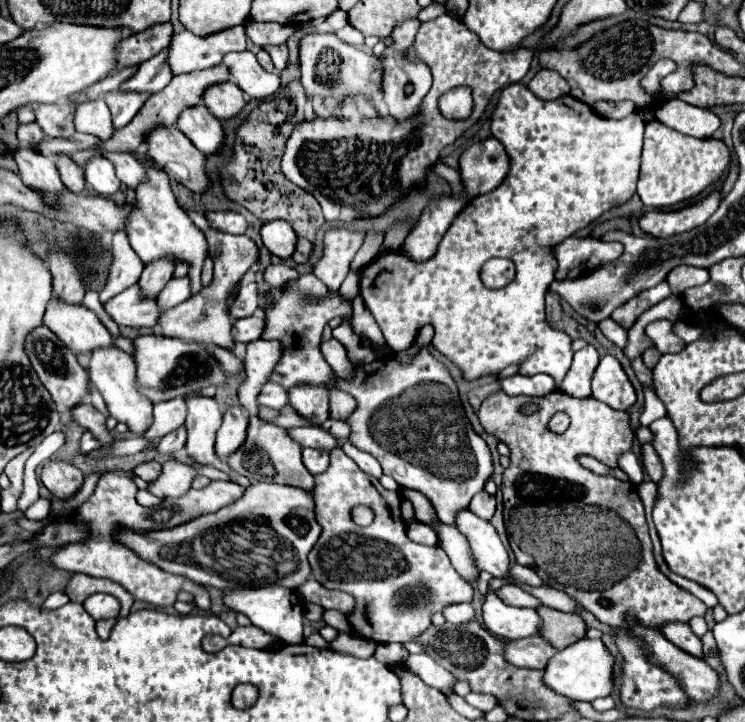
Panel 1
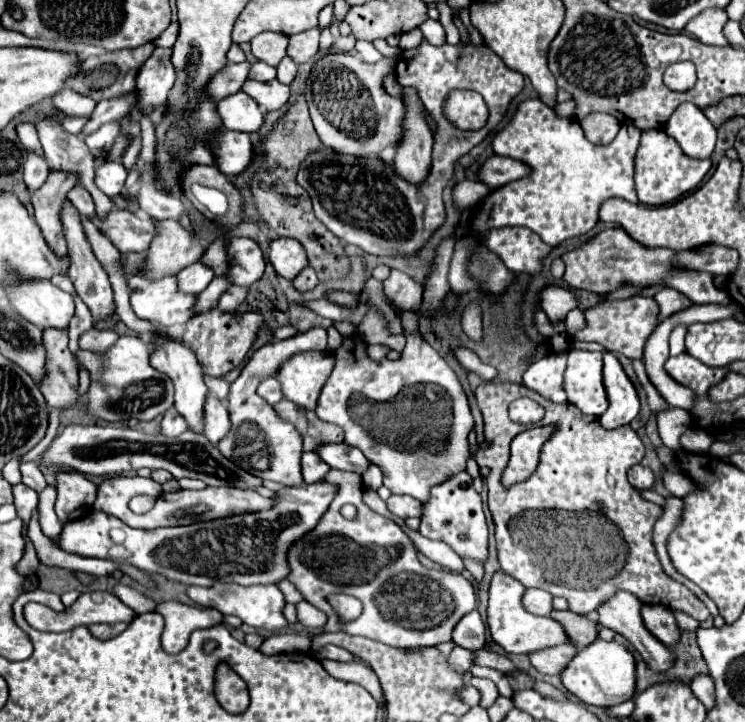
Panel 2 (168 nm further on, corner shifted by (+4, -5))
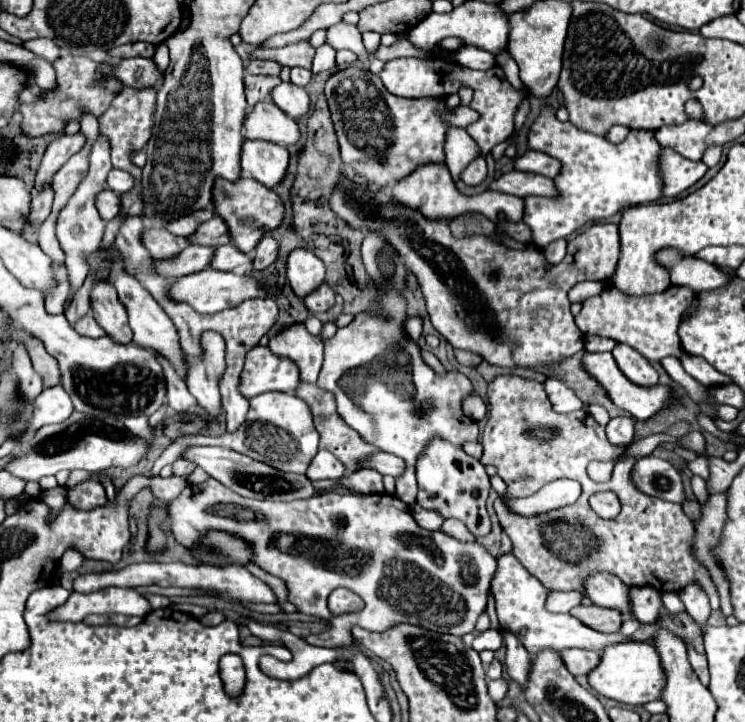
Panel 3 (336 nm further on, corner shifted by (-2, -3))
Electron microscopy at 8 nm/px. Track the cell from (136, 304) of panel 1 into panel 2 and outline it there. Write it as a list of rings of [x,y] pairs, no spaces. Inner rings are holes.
[[[140,275],[128,277],[130,305],[136,317],[170,327],[176,323],[186,323],[192,313],[192,301],[196,295],[184,295],[176,291],[176,277],[166,277],[160,281],[144,281]]]

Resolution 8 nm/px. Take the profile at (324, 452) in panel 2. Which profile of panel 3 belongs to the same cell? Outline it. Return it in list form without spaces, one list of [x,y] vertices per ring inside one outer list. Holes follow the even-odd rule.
[[[374,453],[370,459],[366,459],[366,463],[362,463],[362,467],[374,467],[382,475],[400,477],[406,469],[406,463],[400,457],[390,455],[390,453]]]

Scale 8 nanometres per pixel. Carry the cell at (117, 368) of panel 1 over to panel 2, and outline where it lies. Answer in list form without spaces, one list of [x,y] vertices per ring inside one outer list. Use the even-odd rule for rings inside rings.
[[[88,331],[80,337],[80,349],[88,349],[92,353],[104,353],[116,343],[118,335],[114,331]]]

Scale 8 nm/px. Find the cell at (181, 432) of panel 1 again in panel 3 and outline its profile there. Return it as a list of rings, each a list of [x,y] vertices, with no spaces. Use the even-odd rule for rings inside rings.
[[[156,353],[156,359],[164,369],[164,379],[166,379],[166,389],[168,389],[168,405],[176,413],[186,413],[192,405],[196,405],[196,399],[190,395],[184,379],[174,371],[172,363],[158,353]]]

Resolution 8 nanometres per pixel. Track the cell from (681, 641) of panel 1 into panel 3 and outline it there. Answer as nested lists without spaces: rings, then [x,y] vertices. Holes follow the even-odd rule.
[[[630,587],[630,613],[640,623],[656,623],[658,609],[662,607],[660,591],[654,591],[654,587]]]

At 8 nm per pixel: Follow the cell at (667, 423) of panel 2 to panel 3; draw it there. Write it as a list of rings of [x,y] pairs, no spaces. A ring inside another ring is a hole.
[[[692,477],[692,489],[694,489],[694,495],[696,495],[696,499],[698,499],[700,503],[706,503],[706,501],[708,501],[710,493],[708,493],[706,483],[704,483],[702,477]]]

